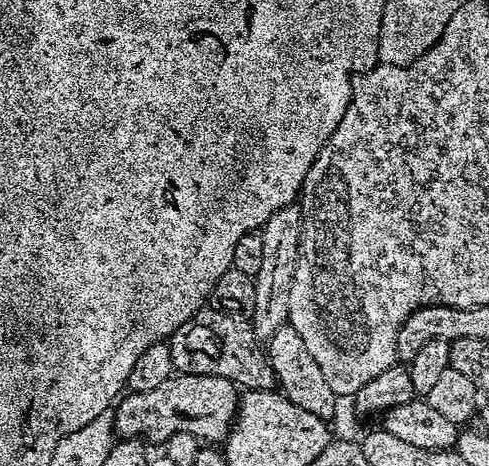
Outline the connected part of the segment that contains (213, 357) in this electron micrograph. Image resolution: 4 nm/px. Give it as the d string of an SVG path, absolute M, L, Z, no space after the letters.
M204 306L197 314L193 314L193 318L189 318L189 322L177 326L177 330L169 337L169 343L176 373L184 376L197 374L198 376L229 378L240 389L252 392L270 392L276 387L276 378L273 366L268 360L268 353L257 338L255 327L249 320L233 318L214 306Z

